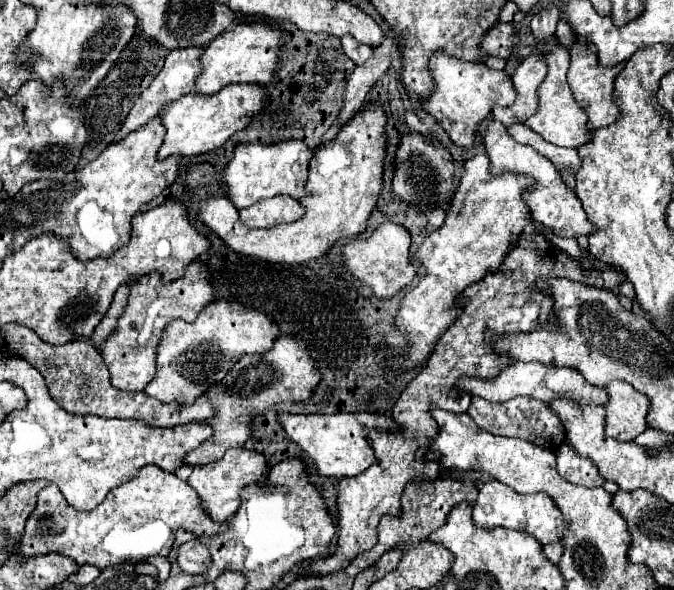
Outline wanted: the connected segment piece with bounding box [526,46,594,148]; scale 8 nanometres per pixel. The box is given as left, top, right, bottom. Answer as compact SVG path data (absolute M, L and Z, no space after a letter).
M558 46L546 54L546 64L548 64L548 76L544 84L538 90L540 98L540 108L538 112L526 120L526 126L538 132L542 138L556 146L566 146L566 148L580 148L592 140L592 132L588 128L588 114L578 106L578 102L572 96L572 90L566 82L566 72L568 72L568 50L564 46Z

